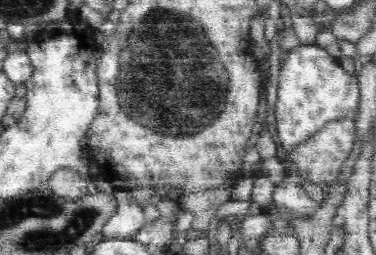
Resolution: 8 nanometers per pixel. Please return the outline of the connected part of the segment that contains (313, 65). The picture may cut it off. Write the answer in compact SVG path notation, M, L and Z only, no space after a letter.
M322 45L297 46L280 67L275 109L279 143L290 152L327 123L340 118L354 120L359 109L359 97L357 77L347 73Z

